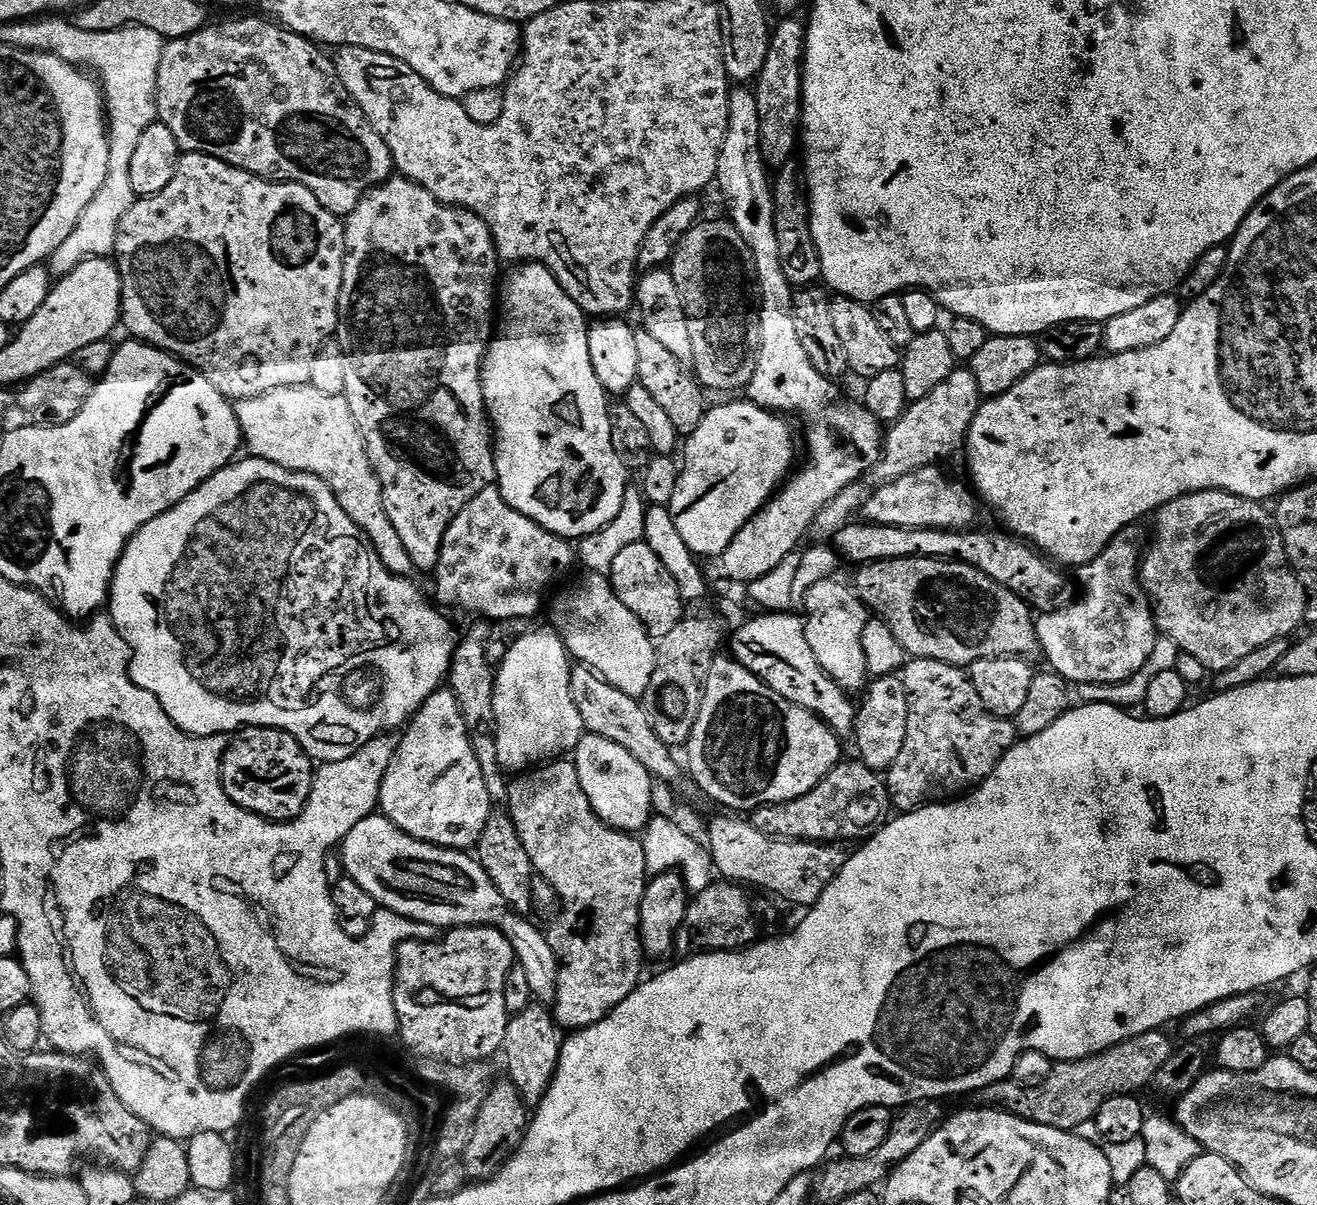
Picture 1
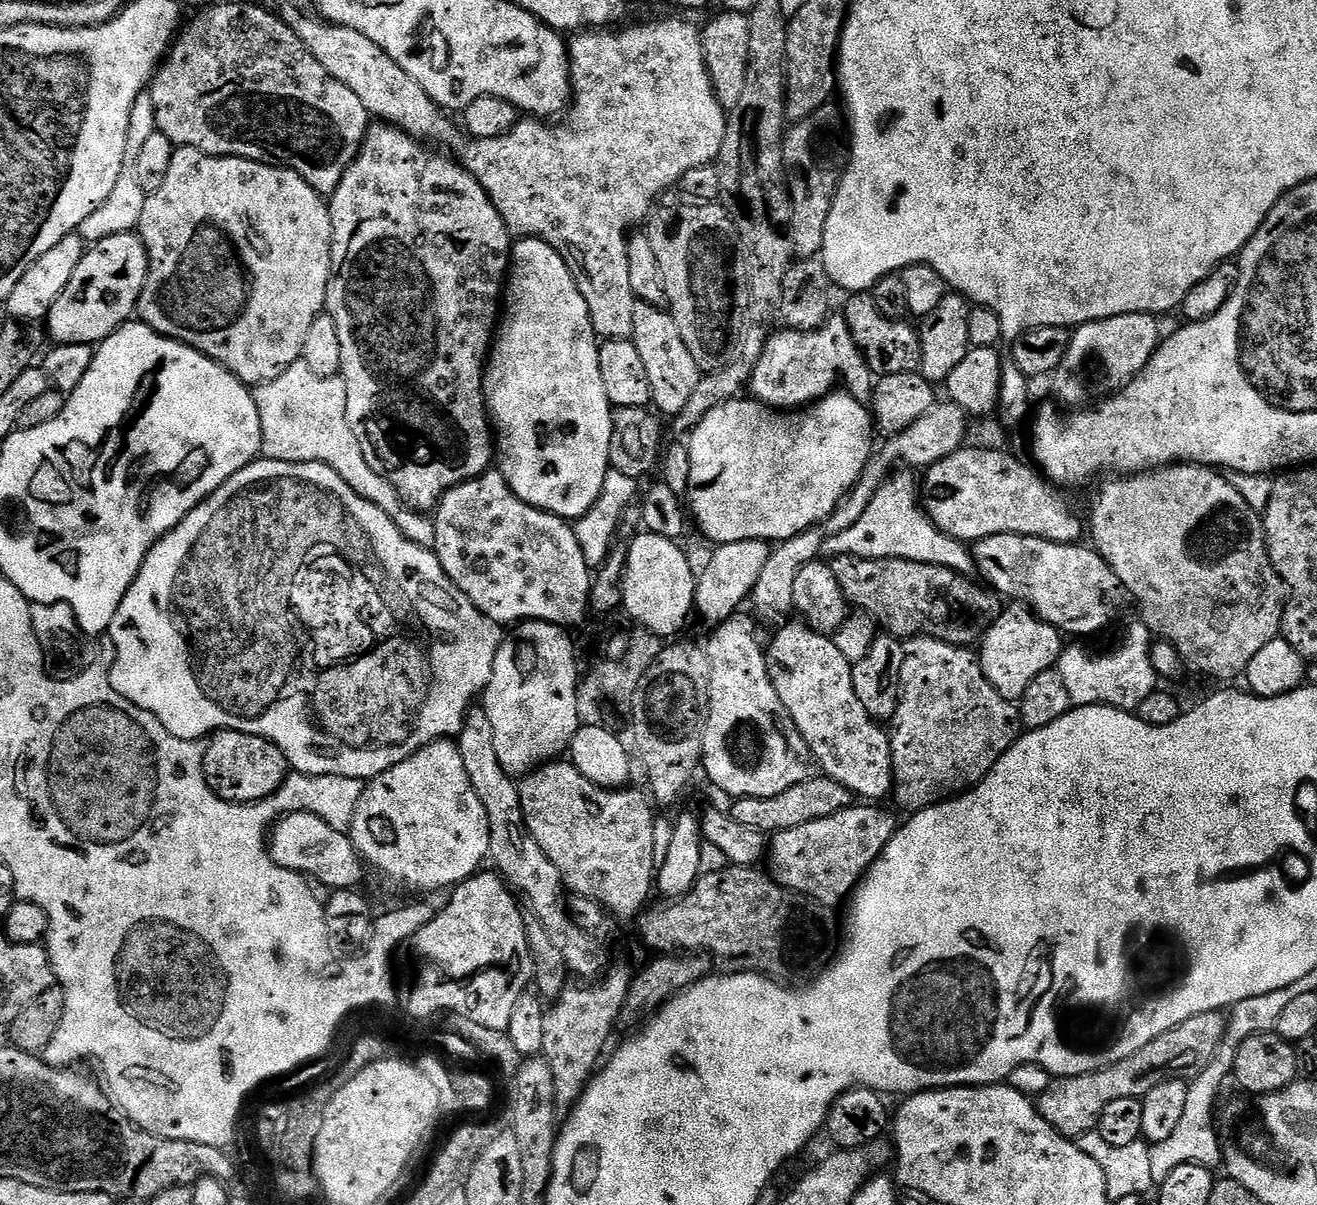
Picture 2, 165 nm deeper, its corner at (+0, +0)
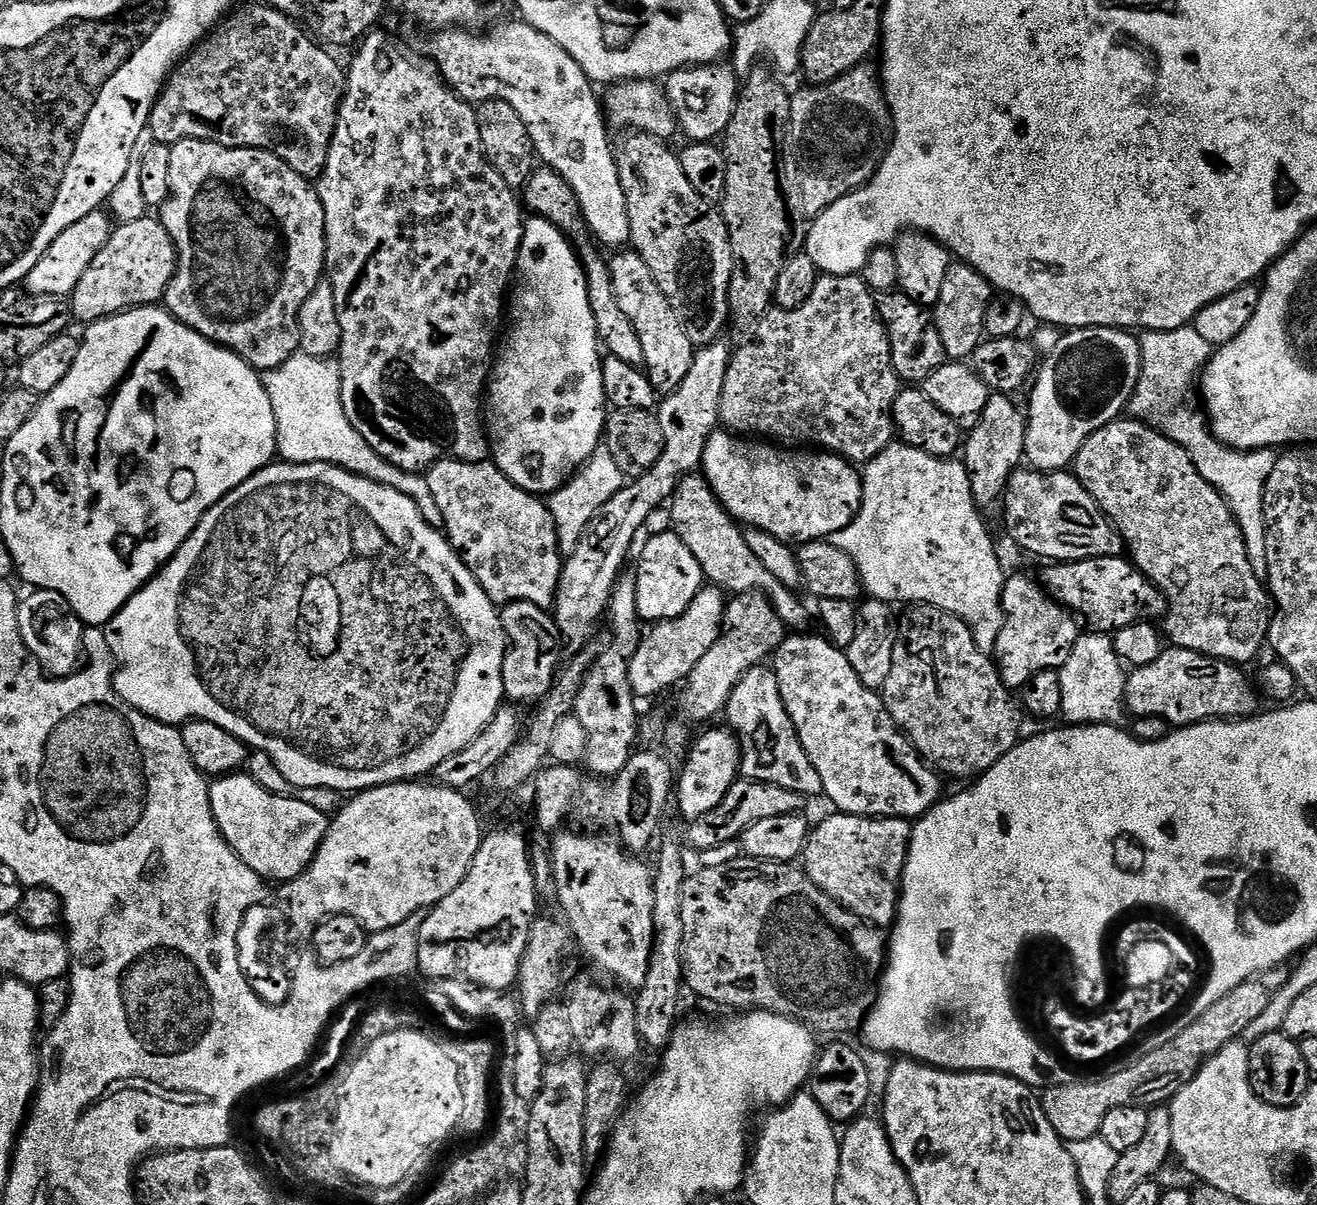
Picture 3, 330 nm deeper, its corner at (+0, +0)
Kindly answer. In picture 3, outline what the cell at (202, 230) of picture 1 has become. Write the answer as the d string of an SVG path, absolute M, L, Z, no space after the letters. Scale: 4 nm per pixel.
M180 140L170 147L170 194L158 210L158 219L176 247L176 269L170 286L164 292L163 307L175 320L190 326L190 330L213 340L222 348L237 352L250 367L261 374L282 366L300 351L302 302L306 302L306 298L314 294L314 290L326 276L326 218L319 191L308 184L311 184L309 177L299 176L293 168L286 166L286 162L282 162L282 158L263 148L227 148L209 140Z

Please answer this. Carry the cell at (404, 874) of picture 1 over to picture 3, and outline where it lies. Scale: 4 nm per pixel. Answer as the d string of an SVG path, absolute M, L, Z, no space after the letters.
M246 772L217 777L209 792L211 810L224 840L266 882L288 883L300 877L328 833L329 815L317 805L274 794Z

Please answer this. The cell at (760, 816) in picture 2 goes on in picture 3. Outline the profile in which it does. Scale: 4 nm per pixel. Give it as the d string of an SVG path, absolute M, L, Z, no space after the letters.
M738 778L730 786L726 798L714 806L702 818L691 821L688 827L689 849L696 848L697 853L710 850L711 847L722 846L731 840L739 841L742 833L754 822L762 822L765 818L782 818L783 816L795 816L801 811L800 807L806 804L805 797L799 796L794 790L786 790L782 786L774 786L757 780Z

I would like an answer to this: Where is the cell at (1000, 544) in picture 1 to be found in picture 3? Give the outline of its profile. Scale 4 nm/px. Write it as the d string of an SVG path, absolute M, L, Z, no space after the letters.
M1123 555L1052 562L1045 568L1038 576L1044 591L1097 633L1114 634L1131 624L1159 621L1167 613L1168 599Z

